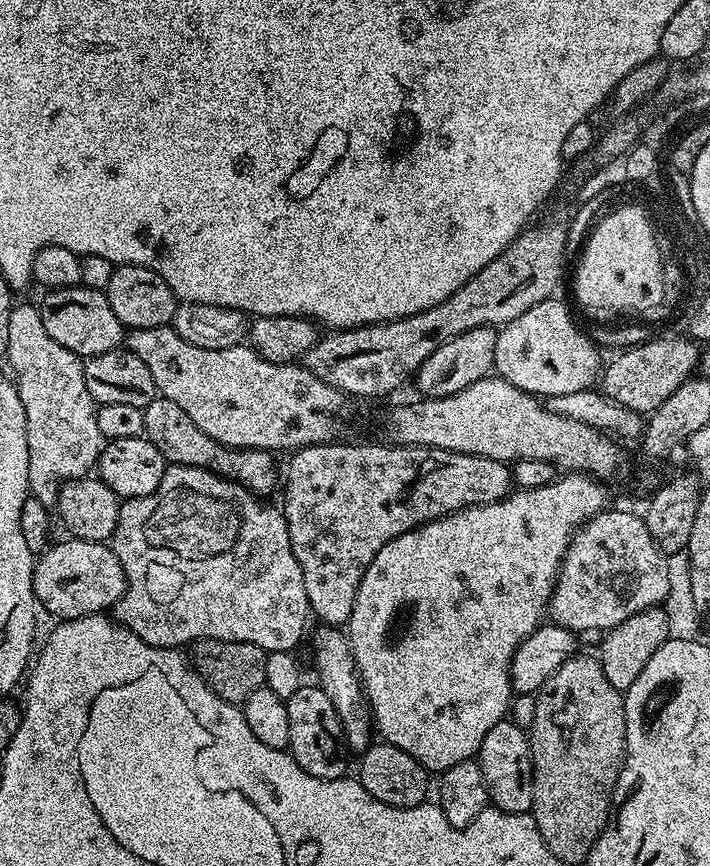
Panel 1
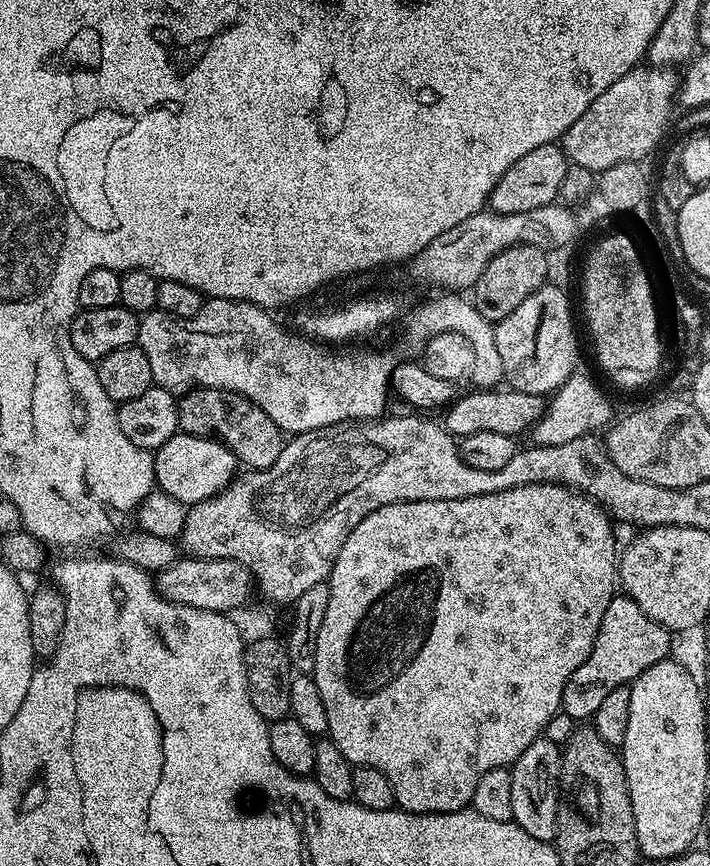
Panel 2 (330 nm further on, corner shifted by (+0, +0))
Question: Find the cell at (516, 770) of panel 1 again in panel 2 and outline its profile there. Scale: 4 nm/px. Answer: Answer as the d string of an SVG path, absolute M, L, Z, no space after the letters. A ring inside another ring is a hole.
M541 738L530 742L530 746L526 746L526 750L522 750L519 758L510 765L510 791L514 806L512 820L519 828L526 830L530 838L555 841L560 809L561 751L561 745Z

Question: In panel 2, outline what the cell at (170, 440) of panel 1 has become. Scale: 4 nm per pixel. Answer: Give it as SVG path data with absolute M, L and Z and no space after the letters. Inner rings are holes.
M193 388L179 397L178 407L179 431L187 432L189 436L205 436L207 440L220 441L235 454L245 469L269 468L278 462L278 454L282 454L286 443L285 437L271 418L246 397L221 388Z

